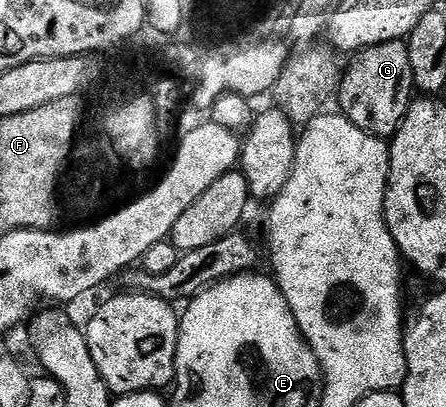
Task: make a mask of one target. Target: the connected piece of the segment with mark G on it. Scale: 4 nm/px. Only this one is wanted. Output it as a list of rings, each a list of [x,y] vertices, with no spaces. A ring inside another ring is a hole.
[[[404,41],[384,42],[352,55],[349,67],[344,67],[335,95],[341,101],[340,113],[349,119],[355,128],[374,134],[377,138],[392,139],[407,116],[409,103],[415,97],[411,76],[411,56]]]

